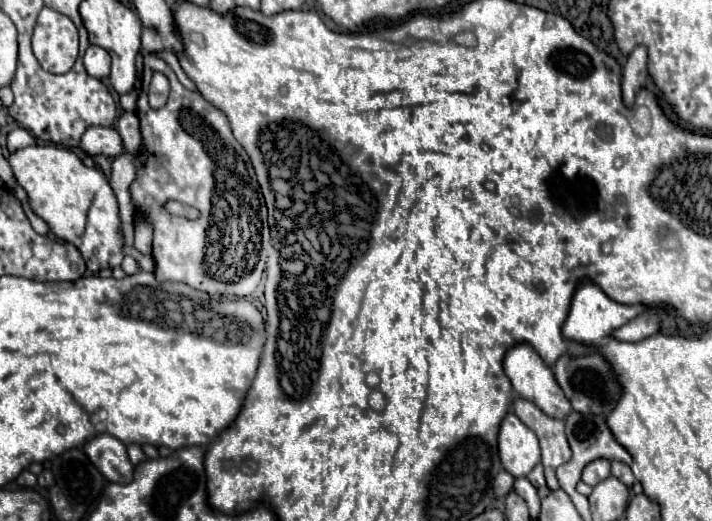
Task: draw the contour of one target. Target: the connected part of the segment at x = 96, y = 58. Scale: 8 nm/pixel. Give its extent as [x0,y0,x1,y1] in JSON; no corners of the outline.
[83,45,111,79]

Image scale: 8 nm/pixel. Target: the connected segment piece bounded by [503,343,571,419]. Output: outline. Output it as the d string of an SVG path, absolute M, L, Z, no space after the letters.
M517 343L513 345L505 357L503 357L503 369L505 375L509 377L515 393L527 401L533 401L545 415L555 417L555 419L565 419L571 411L571 403L565 399L561 387L557 385L551 367L545 365L545 361L537 355L537 351L529 343Z

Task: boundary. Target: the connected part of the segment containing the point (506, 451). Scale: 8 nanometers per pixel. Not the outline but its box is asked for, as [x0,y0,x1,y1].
[497,413,541,477]

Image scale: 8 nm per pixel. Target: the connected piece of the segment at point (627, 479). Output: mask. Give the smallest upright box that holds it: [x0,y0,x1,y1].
[611,461,637,487]

